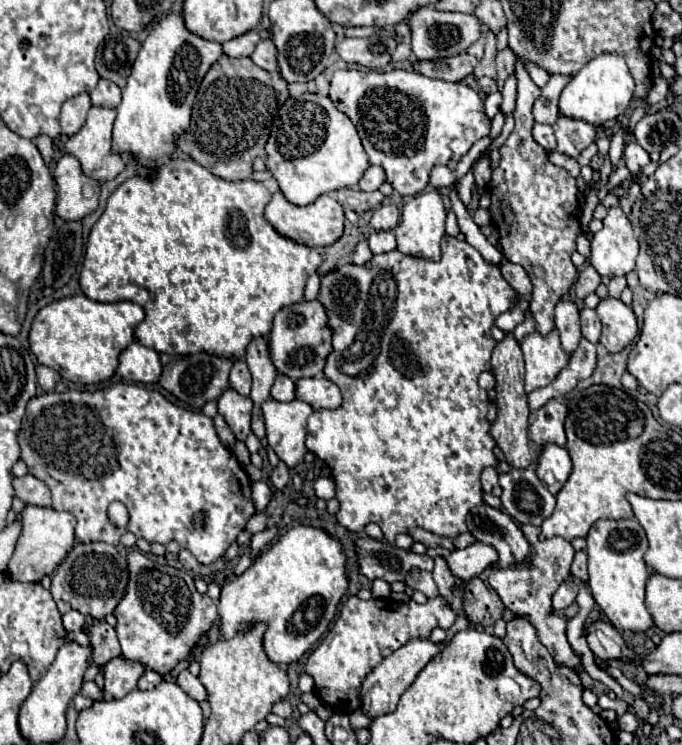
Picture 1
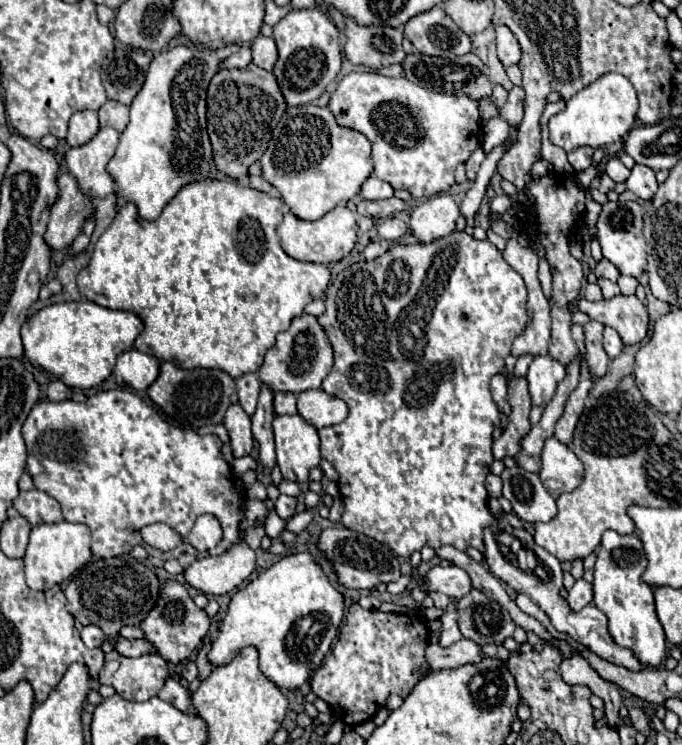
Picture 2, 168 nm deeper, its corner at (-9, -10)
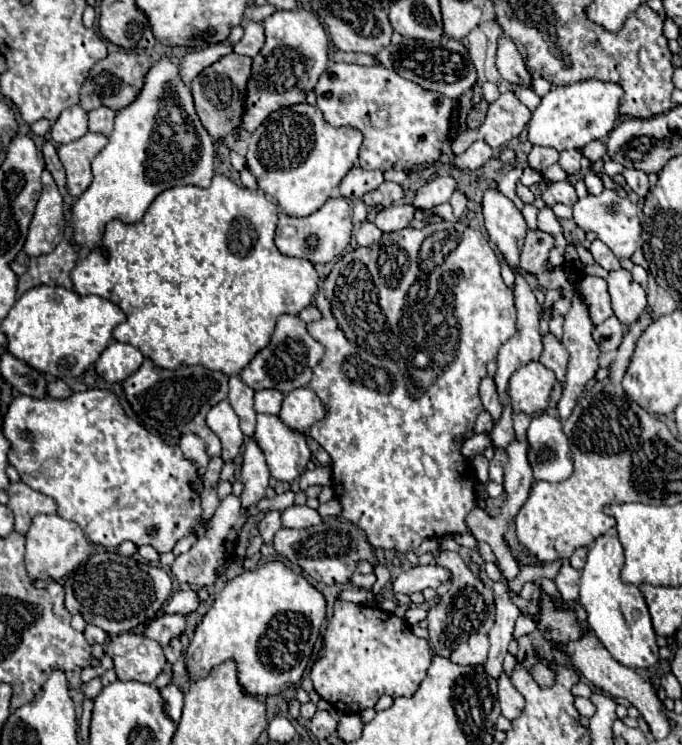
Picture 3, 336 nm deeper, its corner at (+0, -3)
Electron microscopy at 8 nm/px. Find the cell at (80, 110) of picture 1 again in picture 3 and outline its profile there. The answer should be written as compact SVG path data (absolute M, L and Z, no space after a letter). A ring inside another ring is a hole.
M80 105L64 109L50 129L52 141L56 141L58 145L76 141L84 133L88 133L88 115Z

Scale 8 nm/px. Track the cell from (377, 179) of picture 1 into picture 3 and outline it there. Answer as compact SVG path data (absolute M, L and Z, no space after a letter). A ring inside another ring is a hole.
M354 165L346 173L346 177L340 181L340 193L346 199L358 201L358 199L362 199L362 195L376 189L382 181L384 181L382 171L366 171L360 165Z

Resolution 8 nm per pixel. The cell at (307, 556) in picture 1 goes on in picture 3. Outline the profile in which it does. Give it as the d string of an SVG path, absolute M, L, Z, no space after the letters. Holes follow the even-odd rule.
M280 561L244 571L228 581L198 623L186 649L186 677L188 681L202 679L222 661L234 661L244 693L252 697L280 695L302 679L324 617L322 593Z

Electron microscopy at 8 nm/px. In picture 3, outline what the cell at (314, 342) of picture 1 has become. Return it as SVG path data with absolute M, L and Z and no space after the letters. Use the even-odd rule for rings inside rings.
M280 315L276 321L276 329L272 335L272 341L268 347L264 347L246 367L246 371L240 373L240 379L254 391L260 389L278 389L284 395L306 387L312 377L312 369L318 365L318 361L324 355L324 347L312 339L312 335L306 329L306 323L296 315Z

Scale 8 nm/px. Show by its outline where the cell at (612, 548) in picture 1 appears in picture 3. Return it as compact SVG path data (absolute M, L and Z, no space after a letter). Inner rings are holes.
M614 533L598 537L588 547L588 559L580 579L580 605L588 615L588 625L612 657L634 669L648 669L658 663L658 645L652 621L648 617L646 601L636 585L620 581L620 569L624 567L624 549Z

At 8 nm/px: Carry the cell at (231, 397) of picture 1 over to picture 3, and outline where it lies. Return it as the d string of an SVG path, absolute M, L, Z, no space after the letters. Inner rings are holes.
M224 399L218 405L214 405L206 415L206 423L218 435L218 439L222 443L222 459L224 459L224 463L232 461L238 455L240 447L242 447L244 433L240 431L238 417L236 417L234 409L230 407L230 403Z

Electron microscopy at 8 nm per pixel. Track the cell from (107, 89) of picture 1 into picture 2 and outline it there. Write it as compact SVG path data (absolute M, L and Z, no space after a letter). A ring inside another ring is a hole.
M107 100L99 108L99 124L101 126L113 126L115 130L123 132L129 122L129 106L117 104L115 100Z

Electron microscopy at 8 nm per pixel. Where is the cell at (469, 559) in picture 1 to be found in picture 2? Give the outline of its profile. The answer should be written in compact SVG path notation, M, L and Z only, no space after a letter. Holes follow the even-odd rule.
M453 564L449 568L433 566L425 576L425 580L429 584L429 590L443 592L455 600L461 600L461 596L465 596L471 590L469 574L463 568L457 568Z

